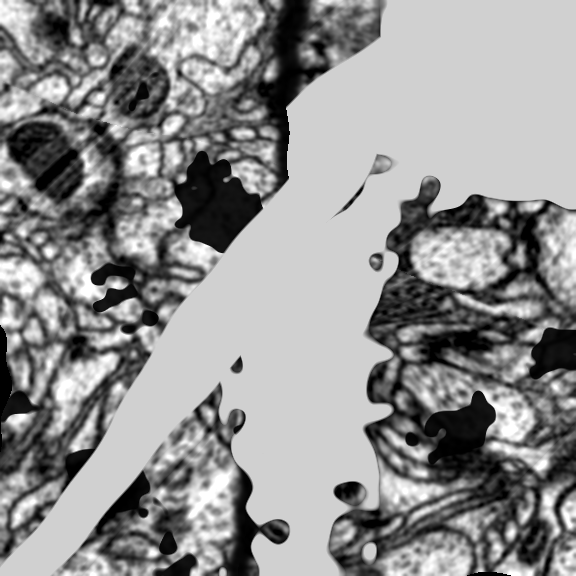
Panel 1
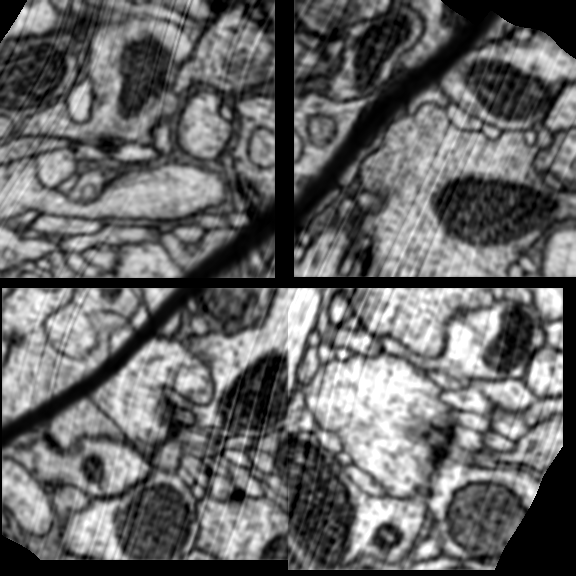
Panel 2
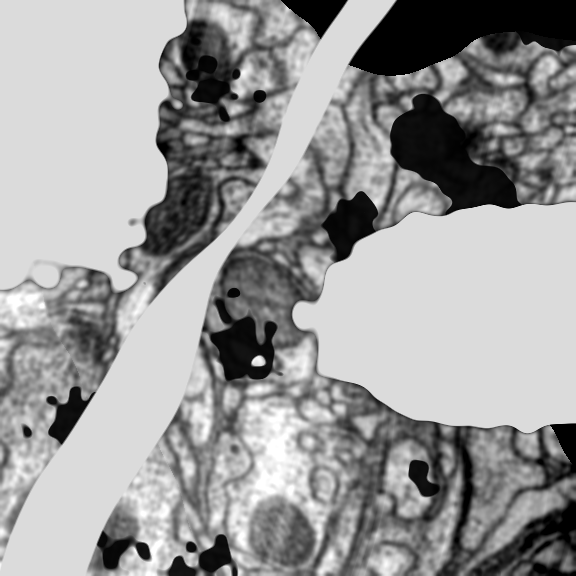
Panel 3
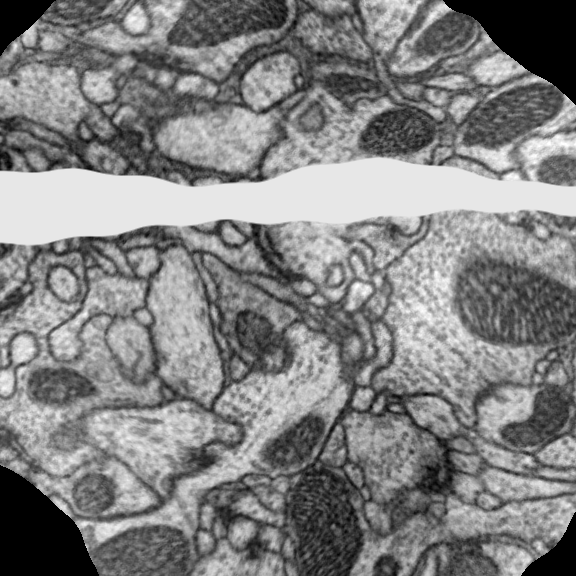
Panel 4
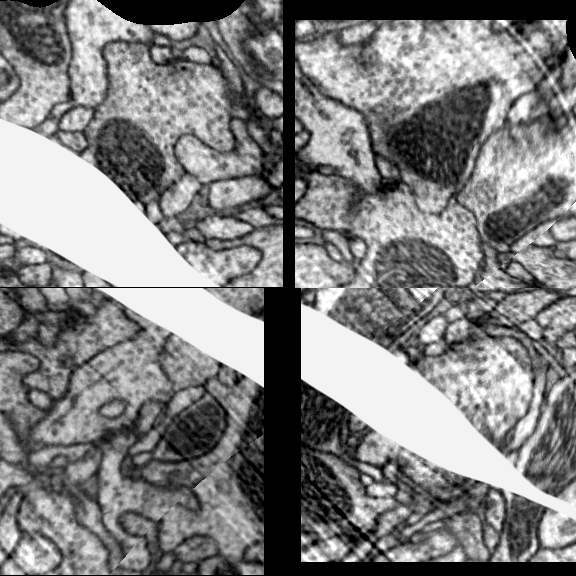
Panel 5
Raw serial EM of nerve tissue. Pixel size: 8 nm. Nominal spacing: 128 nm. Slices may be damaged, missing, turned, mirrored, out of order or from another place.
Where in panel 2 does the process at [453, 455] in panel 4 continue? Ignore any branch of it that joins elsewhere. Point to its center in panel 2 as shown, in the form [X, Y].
[471, 399]

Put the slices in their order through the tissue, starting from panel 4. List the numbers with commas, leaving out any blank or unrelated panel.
4, 2, 3, 1, 5

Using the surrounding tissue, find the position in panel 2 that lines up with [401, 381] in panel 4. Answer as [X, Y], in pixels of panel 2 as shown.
[354, 314]

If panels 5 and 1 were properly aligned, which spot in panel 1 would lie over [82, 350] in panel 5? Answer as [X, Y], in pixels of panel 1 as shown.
[166, 211]

